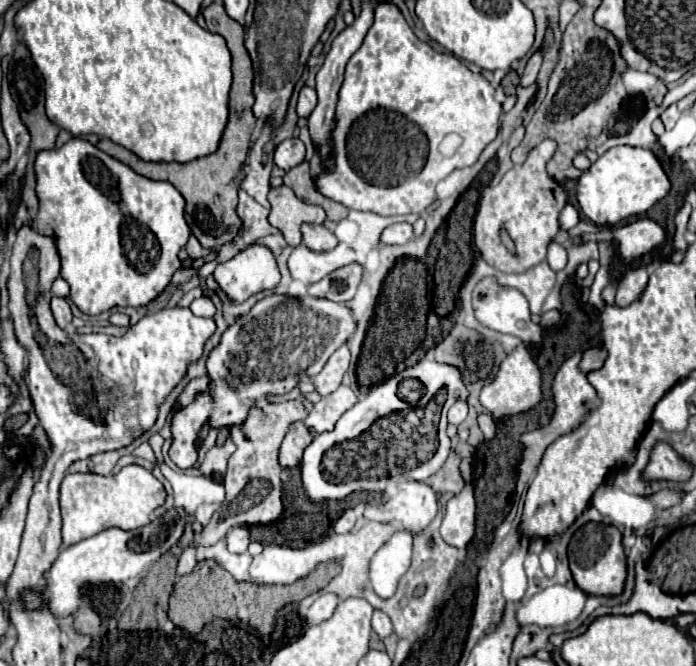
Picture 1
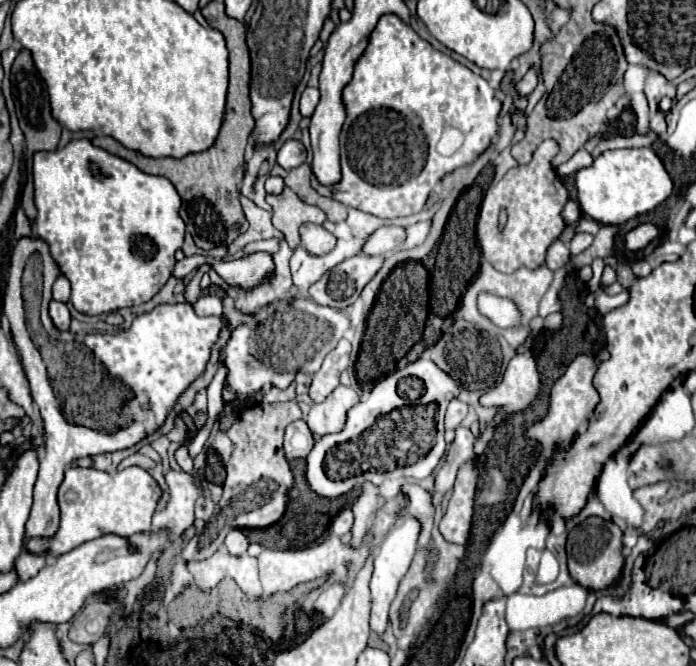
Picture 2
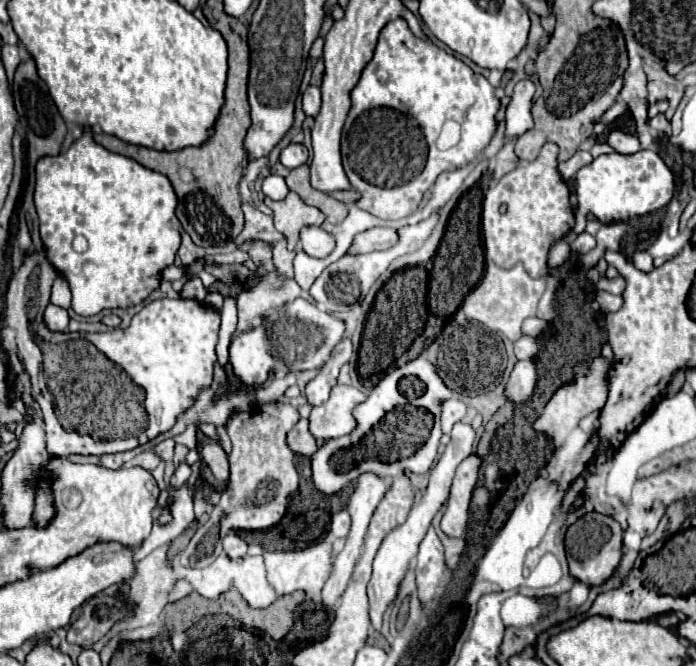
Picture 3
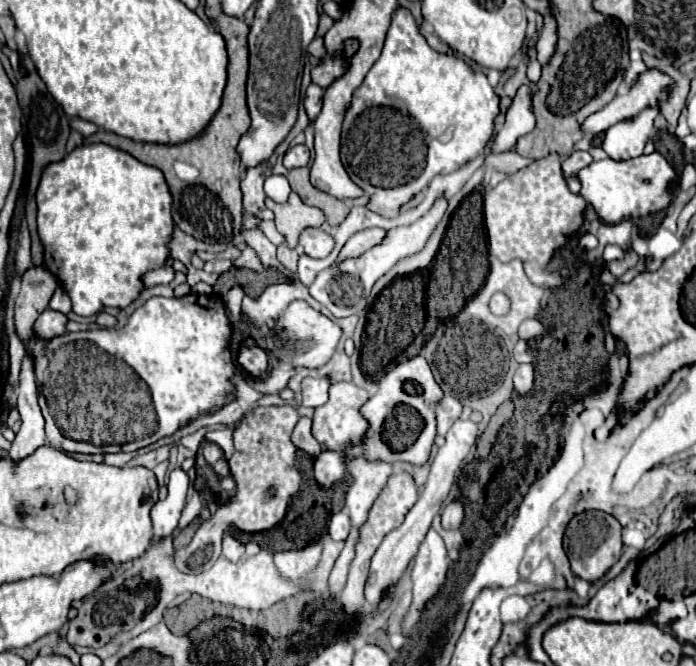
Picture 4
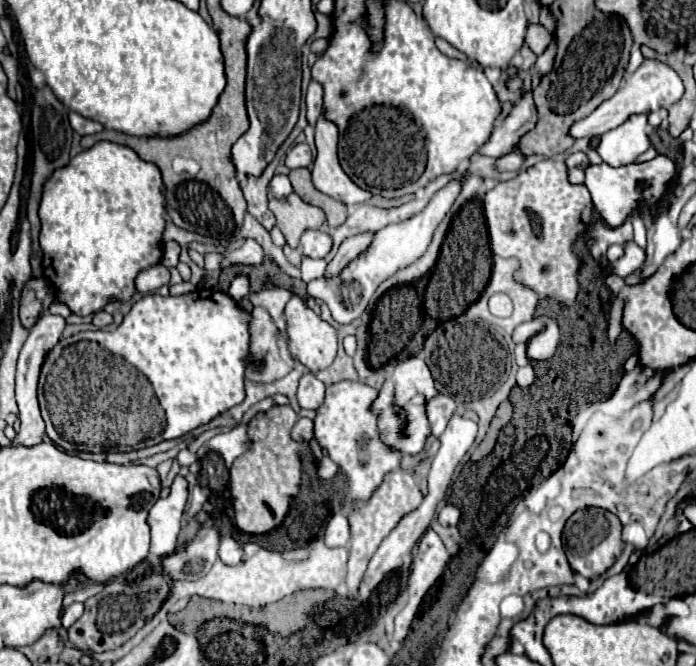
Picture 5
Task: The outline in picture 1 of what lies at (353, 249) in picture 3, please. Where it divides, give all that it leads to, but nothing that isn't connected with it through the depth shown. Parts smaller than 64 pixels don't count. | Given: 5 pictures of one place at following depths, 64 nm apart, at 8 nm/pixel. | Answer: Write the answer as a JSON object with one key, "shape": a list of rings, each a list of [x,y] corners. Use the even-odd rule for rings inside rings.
{"shape":[[[392,224],[380,234],[382,246],[394,246],[394,244],[406,244],[412,238],[412,226],[410,224]]]}

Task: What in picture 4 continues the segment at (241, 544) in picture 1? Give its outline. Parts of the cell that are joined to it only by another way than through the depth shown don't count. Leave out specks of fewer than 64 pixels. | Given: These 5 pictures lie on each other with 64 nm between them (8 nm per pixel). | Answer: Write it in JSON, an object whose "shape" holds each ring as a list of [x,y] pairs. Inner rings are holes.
{"shape":[[[226,534],[222,542],[222,556],[226,556],[228,560],[240,560],[244,556],[244,544],[240,544],[236,538]]]}

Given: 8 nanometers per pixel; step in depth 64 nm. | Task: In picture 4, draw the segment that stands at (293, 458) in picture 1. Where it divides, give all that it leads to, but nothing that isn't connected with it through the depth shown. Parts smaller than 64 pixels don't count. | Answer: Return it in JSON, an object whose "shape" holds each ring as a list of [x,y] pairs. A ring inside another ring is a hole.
{"shape":[[[300,418],[298,424],[294,426],[292,442],[294,442],[296,448],[300,448],[300,450],[304,450],[304,452],[308,452],[308,454],[316,457],[322,452],[322,448],[316,442],[316,438],[312,436],[312,430],[310,428],[312,428],[312,420],[310,418]]]}

